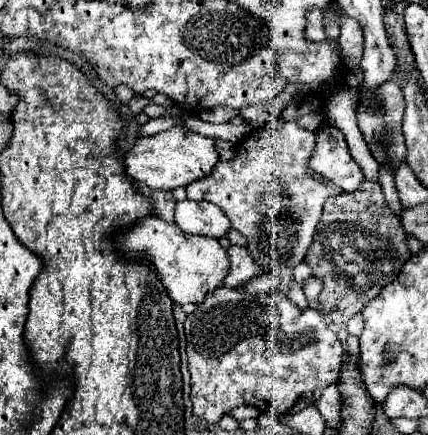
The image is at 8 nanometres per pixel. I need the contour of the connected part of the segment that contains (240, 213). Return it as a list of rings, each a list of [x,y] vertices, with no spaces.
[[[280,121],[276,127],[256,129],[252,131],[248,141],[238,143],[234,159],[226,163],[220,161],[214,167],[212,175],[198,179],[186,187],[188,199],[200,199],[218,205],[232,221],[232,227],[248,239],[248,251],[262,255],[262,261],[258,263],[262,263],[264,269],[294,269],[300,261],[304,261],[304,255],[312,243],[324,201],[342,193],[342,189],[336,187],[332,181],[320,183],[310,175],[310,157],[316,147],[314,139],[316,135],[312,131],[306,131],[292,121]]]

